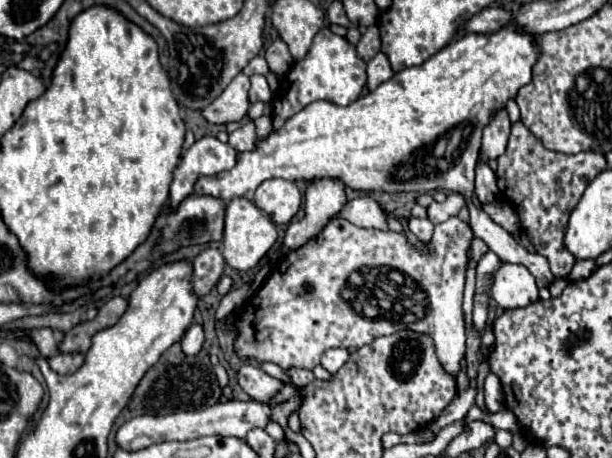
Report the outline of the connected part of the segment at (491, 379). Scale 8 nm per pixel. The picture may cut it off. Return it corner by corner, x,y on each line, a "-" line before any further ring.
488,373
486,377
486,407
490,411
500,411
504,407
504,395
502,395
502,387
500,387
500,379
492,373

